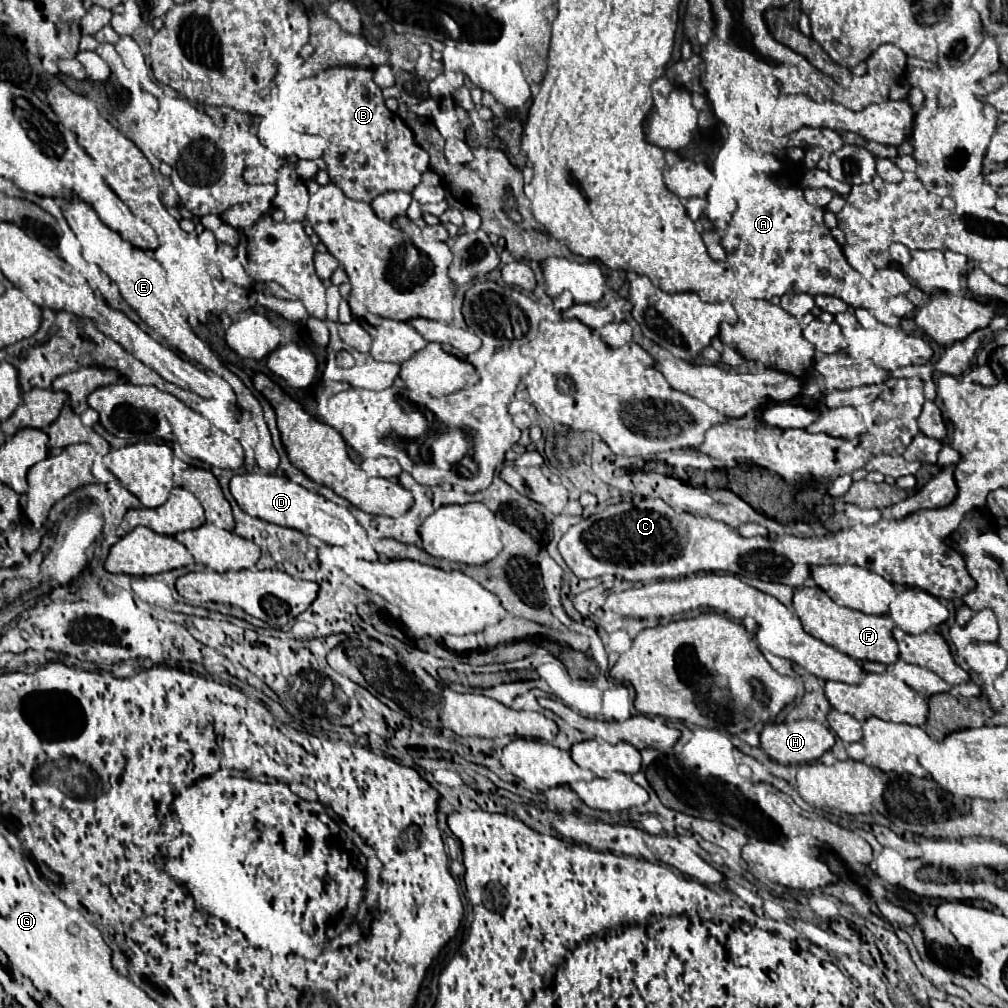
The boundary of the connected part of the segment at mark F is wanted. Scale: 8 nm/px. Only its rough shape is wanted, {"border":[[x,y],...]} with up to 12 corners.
{"border":[[800,588],[802,628],[858,662],[894,664],[890,616]]}

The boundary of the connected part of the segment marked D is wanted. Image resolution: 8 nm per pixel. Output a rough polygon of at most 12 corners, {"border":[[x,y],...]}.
{"border":[[234,476],[252,518],[378,560],[364,528],[286,476]]}

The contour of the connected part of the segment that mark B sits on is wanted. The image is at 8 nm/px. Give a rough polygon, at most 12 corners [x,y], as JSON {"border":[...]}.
{"border":[[334,66],[282,106],[330,142],[330,182],[372,202],[410,192],[430,158],[372,70]]}

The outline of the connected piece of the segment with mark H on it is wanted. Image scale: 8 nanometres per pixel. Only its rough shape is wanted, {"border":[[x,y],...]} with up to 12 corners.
{"border":[[818,720],[766,724],[762,750],[784,764],[820,760],[836,742]]}

